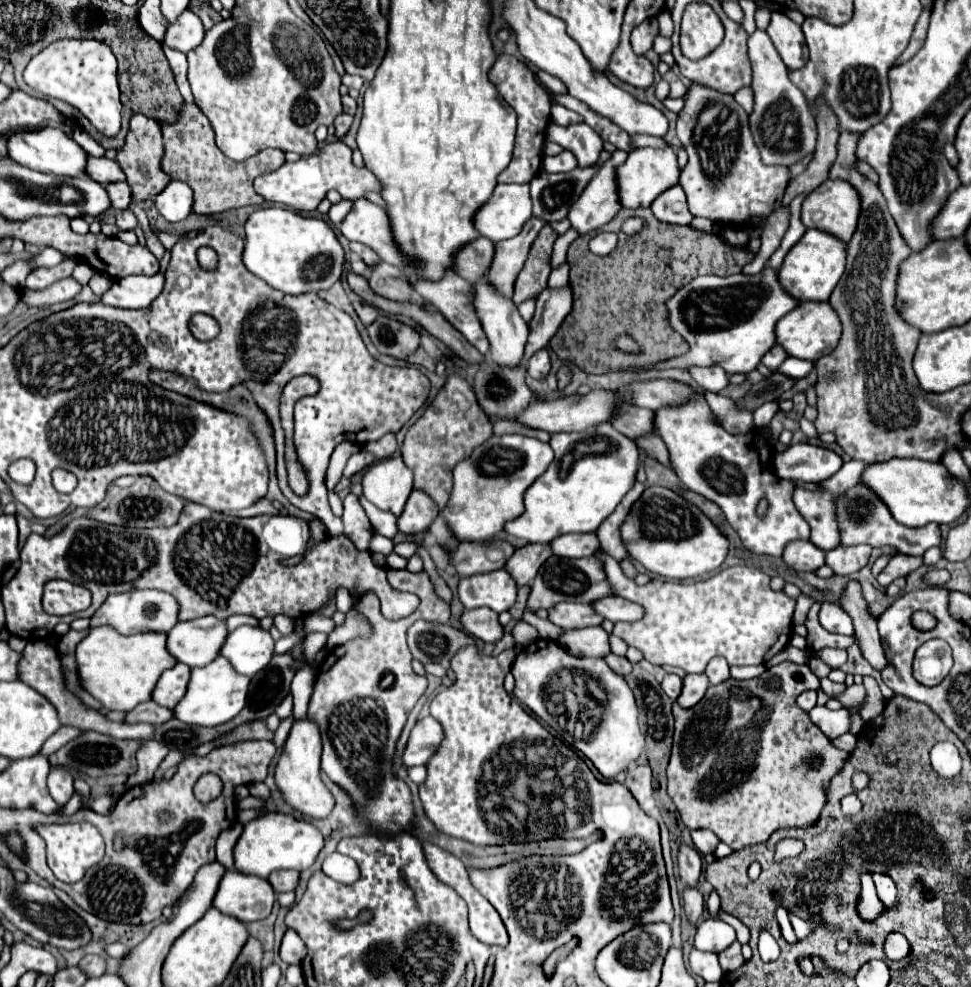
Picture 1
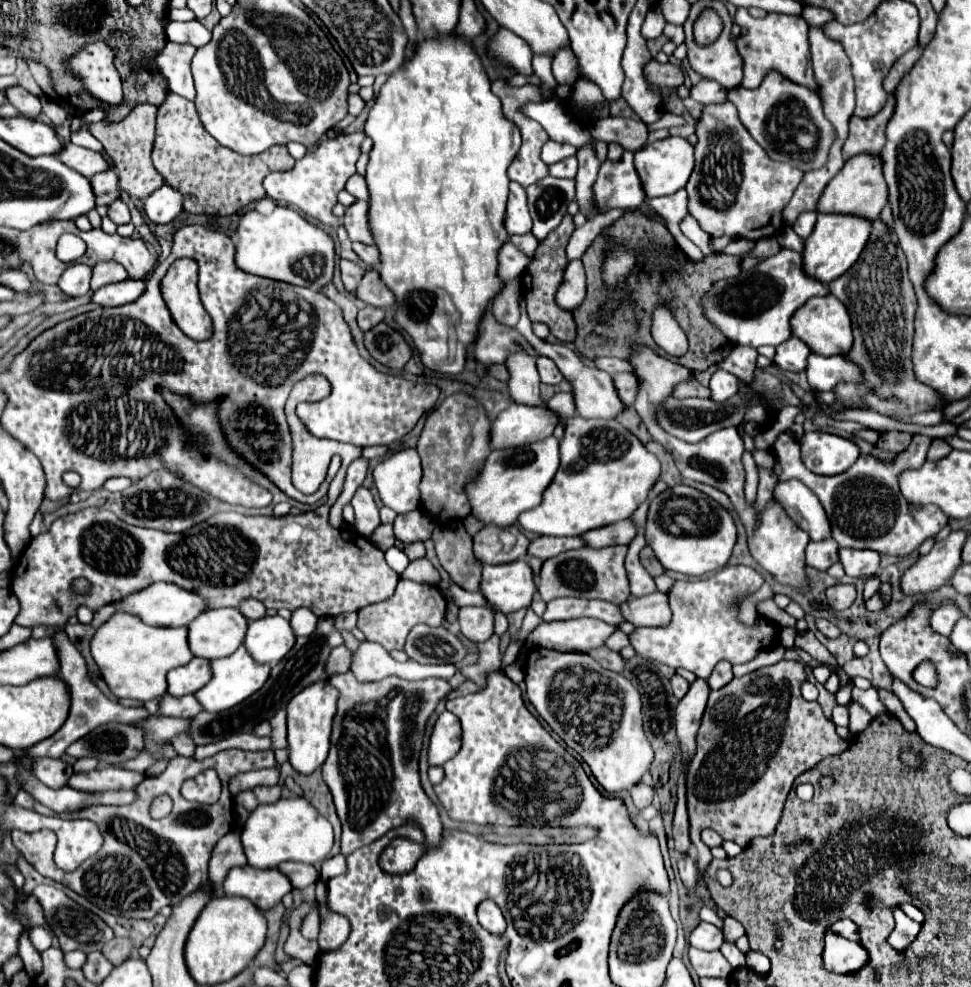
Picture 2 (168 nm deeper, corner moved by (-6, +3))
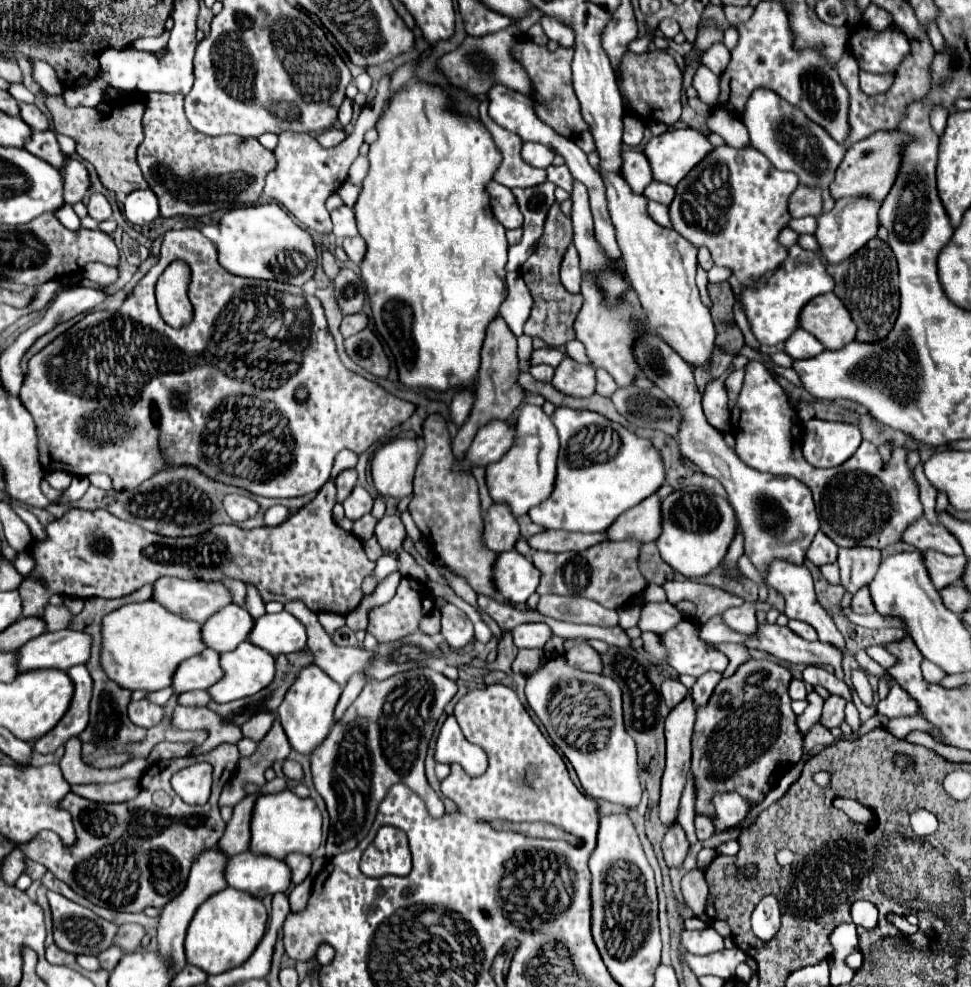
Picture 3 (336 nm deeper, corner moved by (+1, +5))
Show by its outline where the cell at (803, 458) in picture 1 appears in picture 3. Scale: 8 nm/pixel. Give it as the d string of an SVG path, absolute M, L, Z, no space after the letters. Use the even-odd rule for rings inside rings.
M809 420L805 422L803 456L817 468L839 466L859 448L861 432L855 424Z

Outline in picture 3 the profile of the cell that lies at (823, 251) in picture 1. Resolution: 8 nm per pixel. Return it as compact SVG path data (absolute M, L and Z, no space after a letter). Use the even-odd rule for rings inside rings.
M849 196L835 202L833 210L829 214L821 214L817 218L817 240L821 244L821 254L827 258L827 262L837 264L855 254L859 248L863 248L871 238L877 236L879 230L879 208L881 204L871 198L859 198Z

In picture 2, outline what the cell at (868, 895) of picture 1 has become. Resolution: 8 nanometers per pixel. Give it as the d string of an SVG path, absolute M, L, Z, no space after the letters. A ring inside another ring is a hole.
M892 908L892 912L894 918L896 918L896 928L894 928L892 934L888 936L888 944L890 944L894 950L902 952L902 950L906 950L906 948L914 942L916 934L918 934L918 930L920 930L920 924L914 922L912 918L908 918L900 908Z

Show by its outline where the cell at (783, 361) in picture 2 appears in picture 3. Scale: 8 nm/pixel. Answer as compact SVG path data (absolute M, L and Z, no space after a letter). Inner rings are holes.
M795 330L787 340L785 340L785 352L793 358L793 360L803 360L803 358L813 358L817 354L821 354L825 350L825 346L811 336L805 330Z

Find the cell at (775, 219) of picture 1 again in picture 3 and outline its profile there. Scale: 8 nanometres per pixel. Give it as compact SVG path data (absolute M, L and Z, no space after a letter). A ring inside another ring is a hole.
M713 266L707 276L707 280L710 283L719 283L727 280L731 276L731 270L725 267Z

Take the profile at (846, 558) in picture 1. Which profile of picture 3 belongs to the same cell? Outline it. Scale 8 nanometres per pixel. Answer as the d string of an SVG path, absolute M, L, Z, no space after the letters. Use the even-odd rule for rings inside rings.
M839 548L841 566L841 586L845 592L855 594L859 588L869 584L869 578L877 572L877 562L881 562L881 552L877 548Z

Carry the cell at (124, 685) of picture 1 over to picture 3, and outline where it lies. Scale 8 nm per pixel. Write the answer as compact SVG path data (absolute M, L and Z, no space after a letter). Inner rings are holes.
M153 598L147 602L125 604L103 622L103 658L109 678L127 690L161 690L171 686L177 666L205 650L201 624L169 612Z

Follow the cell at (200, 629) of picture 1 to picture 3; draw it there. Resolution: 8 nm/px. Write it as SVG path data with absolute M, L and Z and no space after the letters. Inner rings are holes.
M229 604L217 614L213 614L209 622L203 624L201 634L203 634L205 646L223 654L223 652L235 650L249 636L253 626L255 626L255 620L247 612L247 608Z

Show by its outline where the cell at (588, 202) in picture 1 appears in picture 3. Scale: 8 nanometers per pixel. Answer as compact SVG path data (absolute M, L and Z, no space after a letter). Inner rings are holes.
M627 150L623 152L625 158L625 166L623 166L623 174L625 180L629 182L629 186L633 188L633 192L643 192L645 186L653 180L653 172L651 172L651 164L645 158L643 152L635 152L635 150Z

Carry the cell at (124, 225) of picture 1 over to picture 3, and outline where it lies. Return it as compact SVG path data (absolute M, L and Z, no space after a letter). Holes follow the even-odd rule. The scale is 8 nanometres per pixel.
M91 194L89 202L87 202L87 214L91 218L95 218L97 222L109 220L111 218L111 204L107 202L107 198L103 194Z

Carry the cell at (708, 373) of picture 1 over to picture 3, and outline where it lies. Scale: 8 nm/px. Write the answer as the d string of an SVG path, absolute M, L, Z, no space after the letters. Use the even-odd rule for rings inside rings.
M723 378L713 380L703 394L703 412L707 422L719 432L729 432L729 404L727 392L723 388Z

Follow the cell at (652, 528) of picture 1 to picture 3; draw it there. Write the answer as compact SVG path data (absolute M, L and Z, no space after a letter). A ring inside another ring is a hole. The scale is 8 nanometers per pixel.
M685 486L685 490L677 490L663 500L661 512L663 532L655 544L673 570L687 578L699 578L723 562L739 526L735 510L725 498L699 486Z

